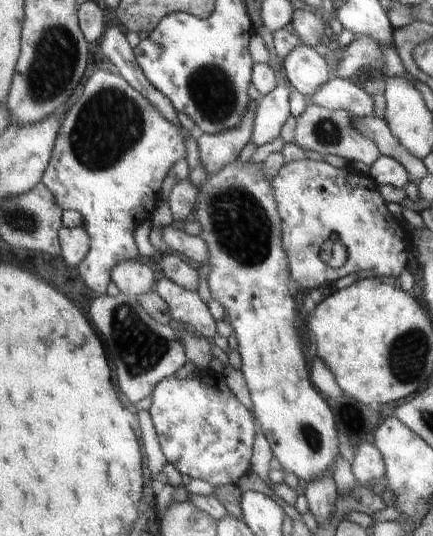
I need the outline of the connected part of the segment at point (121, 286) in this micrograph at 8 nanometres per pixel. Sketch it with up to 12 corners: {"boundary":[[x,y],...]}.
{"boundary":[[122,261],[113,281],[120,292],[138,297],[153,291],[152,269]]}

